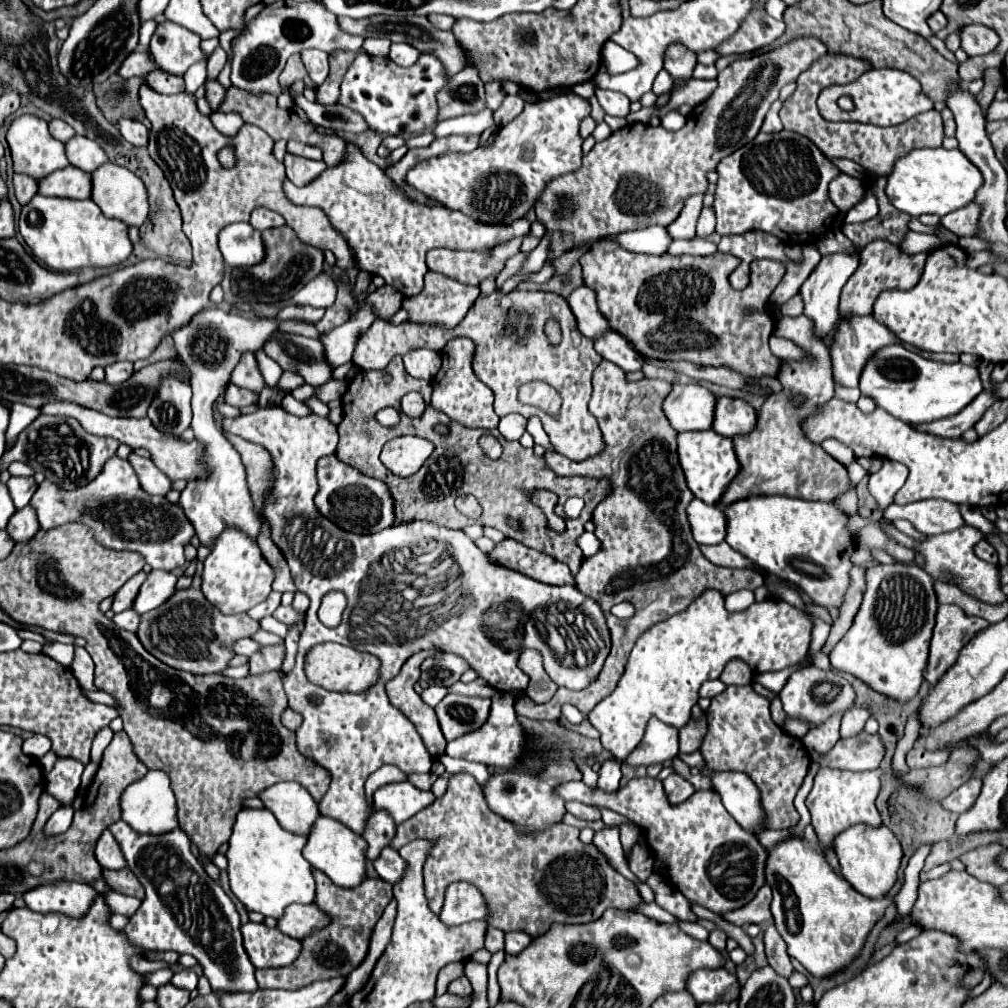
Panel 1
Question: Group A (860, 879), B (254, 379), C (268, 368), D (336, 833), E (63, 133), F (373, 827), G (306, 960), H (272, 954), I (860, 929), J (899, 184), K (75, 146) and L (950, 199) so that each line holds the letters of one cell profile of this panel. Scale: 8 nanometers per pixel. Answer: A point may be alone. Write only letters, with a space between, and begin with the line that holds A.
A
B
C
D
E
F
G
H
I
J L
K

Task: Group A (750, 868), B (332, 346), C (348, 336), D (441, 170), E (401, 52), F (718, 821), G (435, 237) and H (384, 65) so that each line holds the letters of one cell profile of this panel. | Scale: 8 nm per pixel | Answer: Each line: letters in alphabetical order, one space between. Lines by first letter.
A F
B C
D
E
G
H

